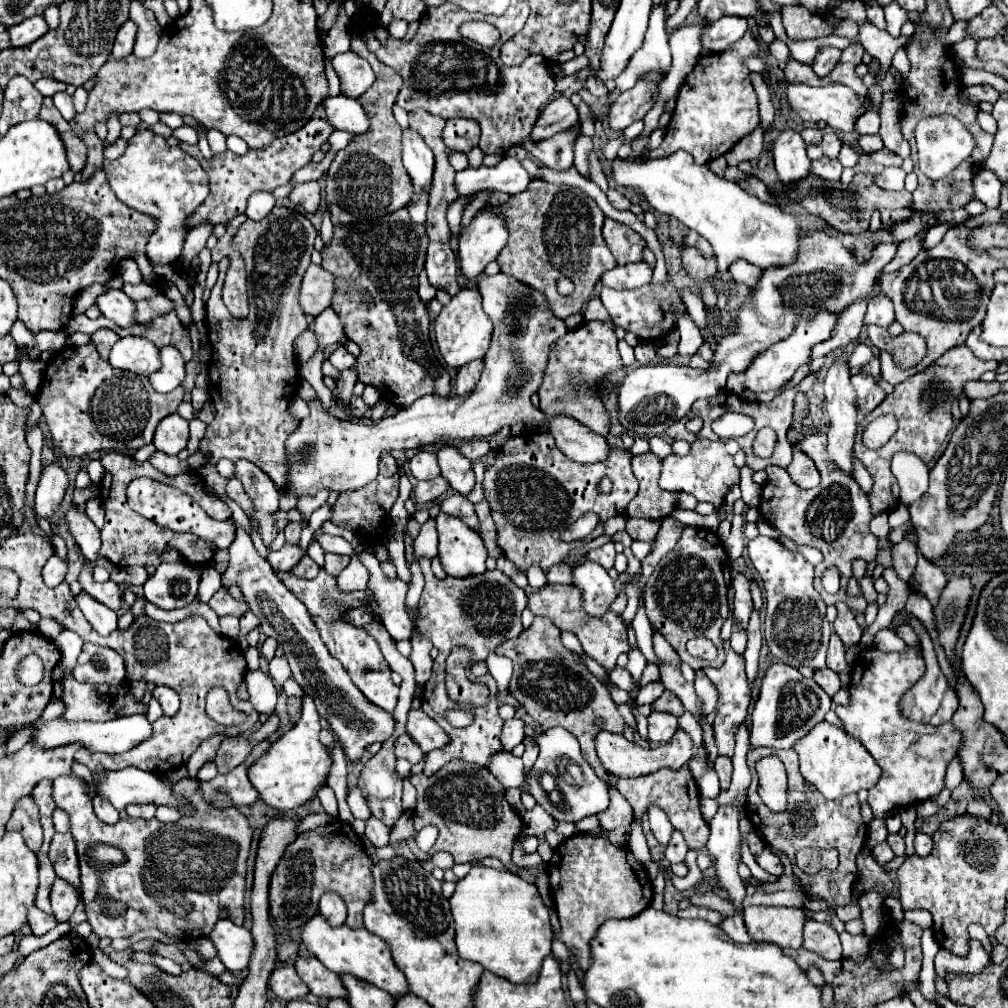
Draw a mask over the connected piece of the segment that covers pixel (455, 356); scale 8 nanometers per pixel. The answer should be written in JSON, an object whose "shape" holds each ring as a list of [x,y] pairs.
{"shape":[[[476,287],[460,289],[460,293],[454,295],[452,301],[444,305],[442,313],[434,319],[434,333],[436,333],[438,349],[447,367],[458,370],[474,359],[482,359],[490,347],[492,321],[482,311],[480,291]]]}

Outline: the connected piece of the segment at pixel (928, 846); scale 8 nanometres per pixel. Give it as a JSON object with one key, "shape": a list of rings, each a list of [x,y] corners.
{"shape":[[[918,831],[916,837],[914,837],[914,849],[918,855],[928,855],[932,851],[932,837]]]}

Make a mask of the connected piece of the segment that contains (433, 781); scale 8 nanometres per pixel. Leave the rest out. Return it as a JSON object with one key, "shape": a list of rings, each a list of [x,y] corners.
{"shape":[[[450,761],[444,765],[440,771],[434,775],[408,775],[410,783],[418,791],[416,799],[416,809],[414,809],[414,829],[420,831],[426,825],[438,827],[438,839],[430,853],[424,853],[416,847],[414,837],[406,839],[410,851],[416,855],[418,861],[428,861],[436,851],[448,851],[452,853],[456,863],[468,863],[474,859],[484,859],[484,857],[496,857],[504,863],[504,867],[528,883],[536,883],[540,871],[544,869],[542,865],[534,867],[518,867],[512,863],[512,845],[518,839],[518,835],[524,829],[524,821],[520,819],[518,811],[508,805],[504,799],[504,787],[496,777],[486,769],[486,767],[474,767],[466,761]]]}

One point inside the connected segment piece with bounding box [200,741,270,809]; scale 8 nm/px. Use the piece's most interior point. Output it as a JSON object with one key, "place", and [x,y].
{"place":[233,789]}

